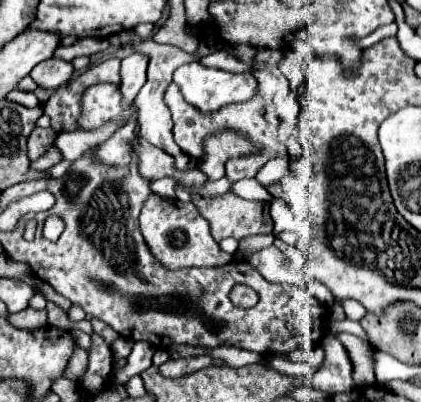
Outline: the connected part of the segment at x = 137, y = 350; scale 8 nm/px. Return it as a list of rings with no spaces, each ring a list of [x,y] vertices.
[[[134,343],[128,359],[126,359],[126,365],[124,365],[124,371],[118,369],[114,371],[114,381],[118,385],[124,385],[132,375],[138,375],[140,371],[148,369],[152,365],[152,355],[154,355],[154,347],[150,343]]]

